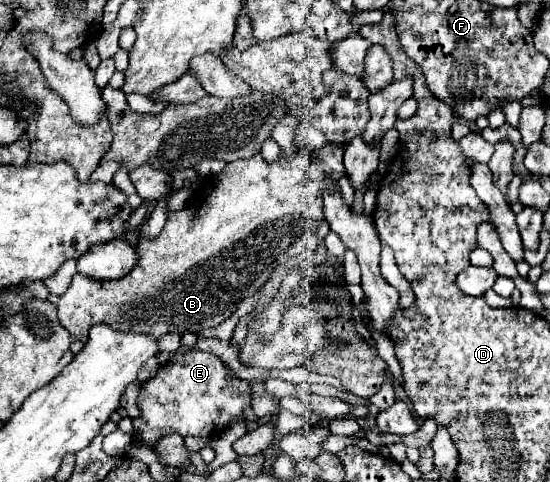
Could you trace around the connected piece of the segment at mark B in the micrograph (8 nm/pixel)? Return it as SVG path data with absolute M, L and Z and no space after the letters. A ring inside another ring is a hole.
M329 143L315 155L297 153L283 165L279 161L265 163L259 153L251 159L227 163L219 175L205 183L203 201L191 201L185 209L167 213L167 225L157 237L139 237L139 261L131 273L115 281L95 281L77 273L65 295L57 301L59 321L71 333L71 339L79 339L83 343L87 341L89 327L95 323L107 323L119 331L131 329L149 333L153 337L161 337L169 331L183 335L185 331L201 333L217 327L245 297L269 279L277 265L307 249L315 249L315 231L323 219L323 179L331 175L337 181L345 173L343 147L345 145Z

